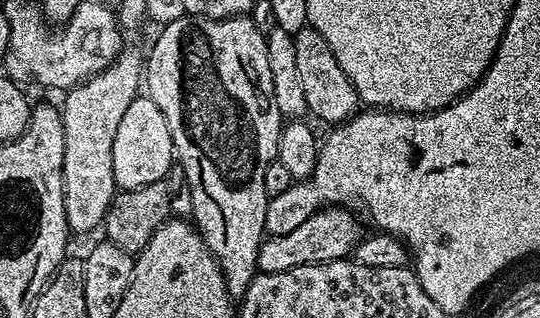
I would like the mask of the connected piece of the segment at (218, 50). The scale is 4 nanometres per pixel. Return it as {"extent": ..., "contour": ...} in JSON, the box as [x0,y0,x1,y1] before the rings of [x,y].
{"extent":[145,16,285,300],"contour":[[[184,16],[173,20],[167,25],[164,25],[158,32],[160,32],[160,34],[156,36],[155,43],[151,46],[151,55],[149,55],[148,58],[145,58],[145,90],[149,97],[153,100],[153,104],[157,104],[157,108],[161,108],[161,116],[165,116],[165,124],[169,124],[169,132],[173,136],[173,144],[175,145],[175,156],[178,165],[183,167],[183,171],[185,172],[185,180],[189,184],[189,192],[191,193],[191,199],[193,200],[194,225],[197,227],[199,233],[203,235],[204,244],[209,247],[212,256],[218,261],[219,273],[223,275],[223,283],[227,285],[228,294],[231,295],[232,299],[239,300],[242,299],[243,293],[249,288],[249,284],[255,279],[255,275],[259,270],[257,256],[259,255],[259,246],[265,240],[265,231],[267,228],[267,203],[269,201],[267,193],[265,192],[265,168],[269,168],[269,164],[277,159],[278,138],[285,125],[285,119],[277,108],[277,100],[273,100],[273,72],[269,72],[269,52],[267,51],[267,40],[265,35],[258,30],[258,25],[254,23],[254,20],[250,16],[236,16],[233,18]]]}

